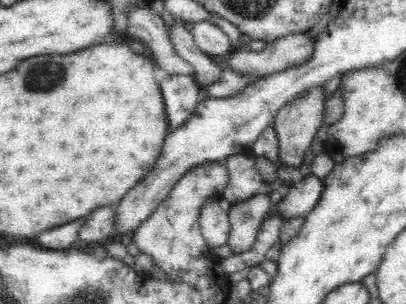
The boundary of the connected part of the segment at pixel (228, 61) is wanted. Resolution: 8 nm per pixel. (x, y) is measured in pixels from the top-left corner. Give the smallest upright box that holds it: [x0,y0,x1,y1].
[222,32,314,77]

